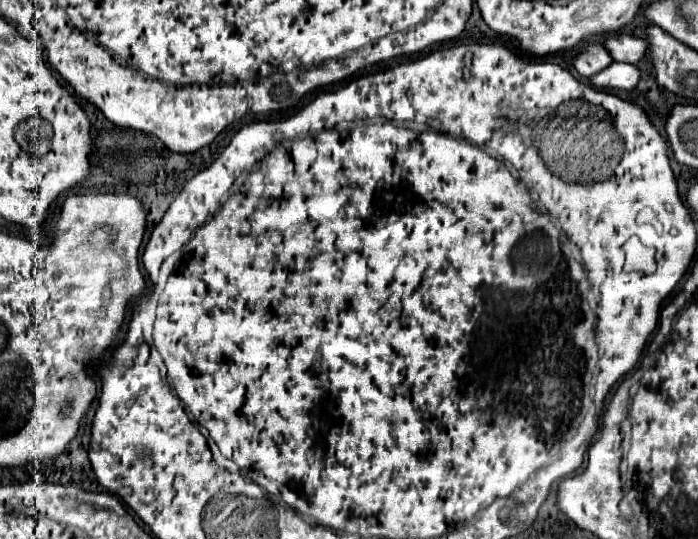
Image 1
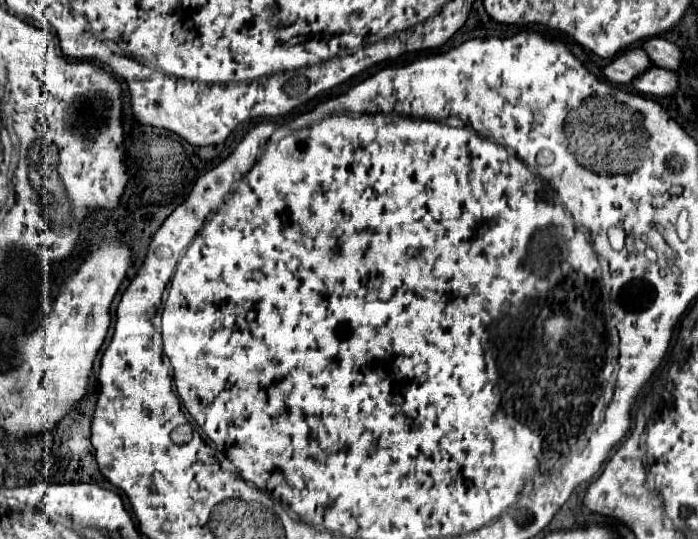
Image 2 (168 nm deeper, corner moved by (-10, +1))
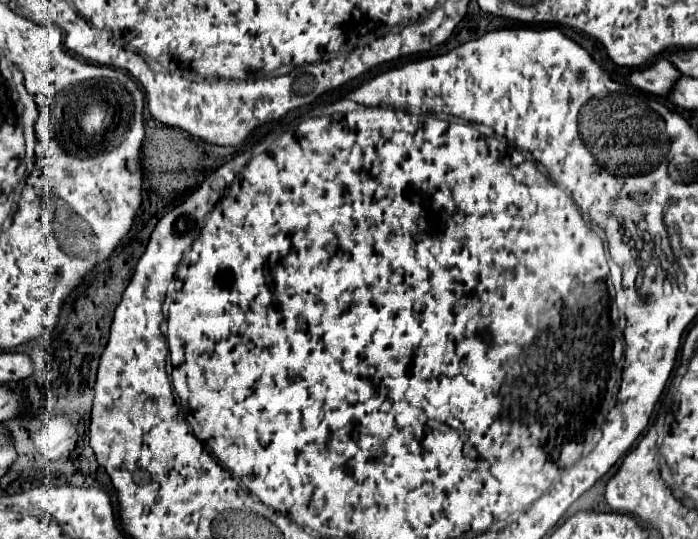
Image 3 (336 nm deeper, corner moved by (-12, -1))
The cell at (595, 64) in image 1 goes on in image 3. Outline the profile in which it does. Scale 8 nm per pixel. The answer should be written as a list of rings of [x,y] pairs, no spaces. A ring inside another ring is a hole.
[[[660,57],[654,63],[650,63],[648,67],[632,71],[628,75],[628,83],[642,91],[662,97],[664,91],[668,91],[668,87],[672,87],[672,79],[678,79],[678,77],[680,77],[680,73],[674,69],[674,65],[668,59]]]

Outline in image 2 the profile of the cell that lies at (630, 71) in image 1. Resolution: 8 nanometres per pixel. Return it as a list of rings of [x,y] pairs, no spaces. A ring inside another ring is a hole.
[[[652,67],[644,75],[636,77],[632,81],[632,87],[642,95],[674,95],[678,91],[678,73],[662,67]]]

